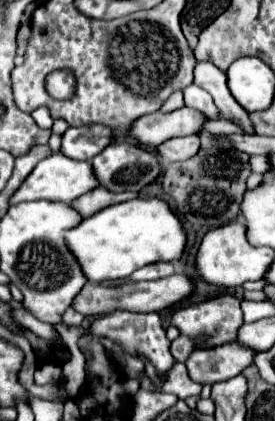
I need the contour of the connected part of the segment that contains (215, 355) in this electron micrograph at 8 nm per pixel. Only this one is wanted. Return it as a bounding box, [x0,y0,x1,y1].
[186,342,256,384]

